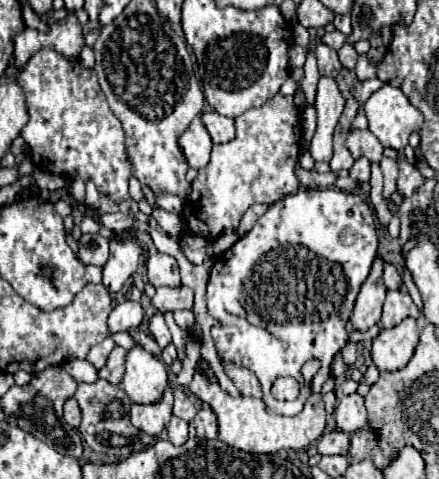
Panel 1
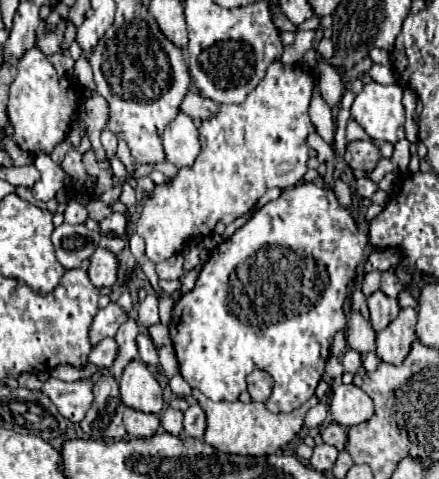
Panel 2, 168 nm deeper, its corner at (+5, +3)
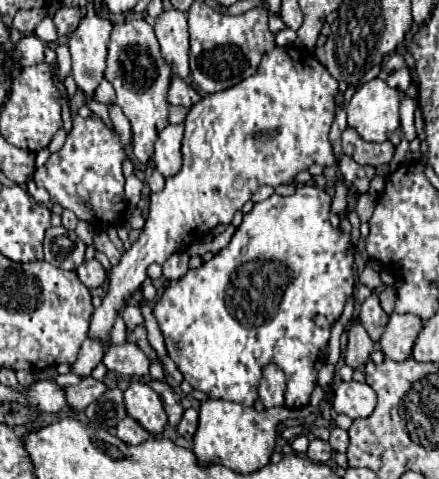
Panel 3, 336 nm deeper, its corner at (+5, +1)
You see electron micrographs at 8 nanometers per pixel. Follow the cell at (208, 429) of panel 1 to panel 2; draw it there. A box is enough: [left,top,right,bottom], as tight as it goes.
[184,404,206,438]

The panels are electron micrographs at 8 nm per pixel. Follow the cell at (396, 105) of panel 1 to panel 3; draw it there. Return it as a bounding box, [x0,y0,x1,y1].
[346,78,400,142]

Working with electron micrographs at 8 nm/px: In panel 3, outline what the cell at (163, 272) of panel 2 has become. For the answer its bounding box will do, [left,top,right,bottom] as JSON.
[162,252,190,280]

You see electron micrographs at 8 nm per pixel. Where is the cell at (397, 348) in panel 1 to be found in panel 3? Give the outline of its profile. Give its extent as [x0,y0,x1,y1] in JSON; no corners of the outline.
[380,312,422,362]

